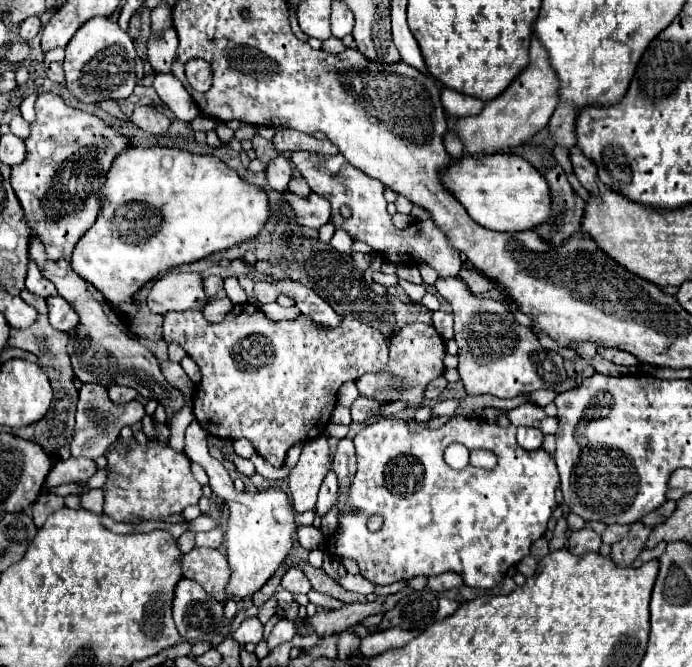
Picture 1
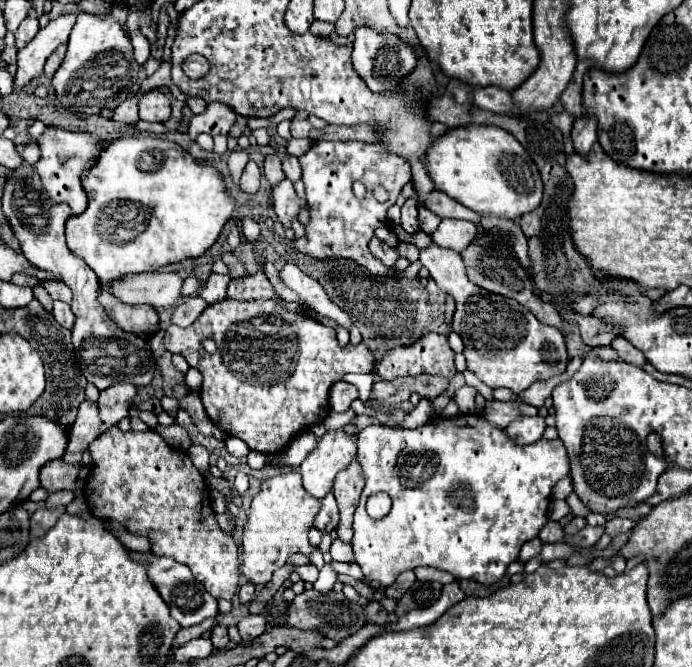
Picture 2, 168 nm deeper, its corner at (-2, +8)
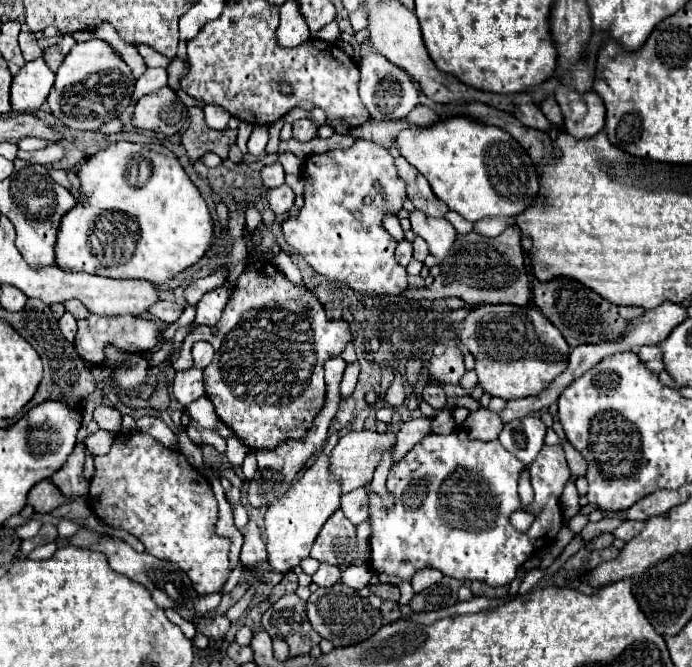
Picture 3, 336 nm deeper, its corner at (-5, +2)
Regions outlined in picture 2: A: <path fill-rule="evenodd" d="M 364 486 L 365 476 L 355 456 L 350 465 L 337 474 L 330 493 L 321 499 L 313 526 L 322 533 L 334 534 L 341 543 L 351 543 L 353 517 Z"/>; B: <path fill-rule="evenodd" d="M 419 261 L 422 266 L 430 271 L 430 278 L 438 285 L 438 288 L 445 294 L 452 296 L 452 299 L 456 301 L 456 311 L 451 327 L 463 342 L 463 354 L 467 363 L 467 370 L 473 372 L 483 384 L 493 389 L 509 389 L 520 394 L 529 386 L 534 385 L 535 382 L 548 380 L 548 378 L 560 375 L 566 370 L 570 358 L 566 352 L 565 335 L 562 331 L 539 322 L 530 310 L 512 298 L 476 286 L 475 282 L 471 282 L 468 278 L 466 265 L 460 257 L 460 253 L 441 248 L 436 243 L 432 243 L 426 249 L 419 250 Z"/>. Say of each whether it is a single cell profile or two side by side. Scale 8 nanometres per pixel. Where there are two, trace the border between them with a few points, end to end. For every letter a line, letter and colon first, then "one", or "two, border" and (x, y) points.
A: two, border (331, 490), (338, 508), (338, 521), (333, 531), (334, 533)
B: one

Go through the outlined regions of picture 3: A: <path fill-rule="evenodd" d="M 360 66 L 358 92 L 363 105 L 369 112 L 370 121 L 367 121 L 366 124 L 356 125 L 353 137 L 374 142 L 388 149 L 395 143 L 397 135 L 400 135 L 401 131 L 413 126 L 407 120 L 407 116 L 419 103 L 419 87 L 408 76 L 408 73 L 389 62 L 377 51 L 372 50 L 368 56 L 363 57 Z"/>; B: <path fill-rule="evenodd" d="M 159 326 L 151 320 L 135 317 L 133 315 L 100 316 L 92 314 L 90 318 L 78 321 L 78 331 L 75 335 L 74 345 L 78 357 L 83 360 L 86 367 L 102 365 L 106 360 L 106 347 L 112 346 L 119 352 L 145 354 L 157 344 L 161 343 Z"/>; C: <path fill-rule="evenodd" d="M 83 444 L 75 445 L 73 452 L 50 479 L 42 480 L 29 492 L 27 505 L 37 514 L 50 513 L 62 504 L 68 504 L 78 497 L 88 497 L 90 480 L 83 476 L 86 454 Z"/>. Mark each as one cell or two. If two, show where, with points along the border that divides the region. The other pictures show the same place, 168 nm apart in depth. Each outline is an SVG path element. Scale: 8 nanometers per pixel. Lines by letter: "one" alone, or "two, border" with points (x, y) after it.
A: two, border (406, 120), (403, 118), (399, 120), (370, 121)
B: one
C: two, border (50, 479), (68, 498), (72, 496), (77, 497)

